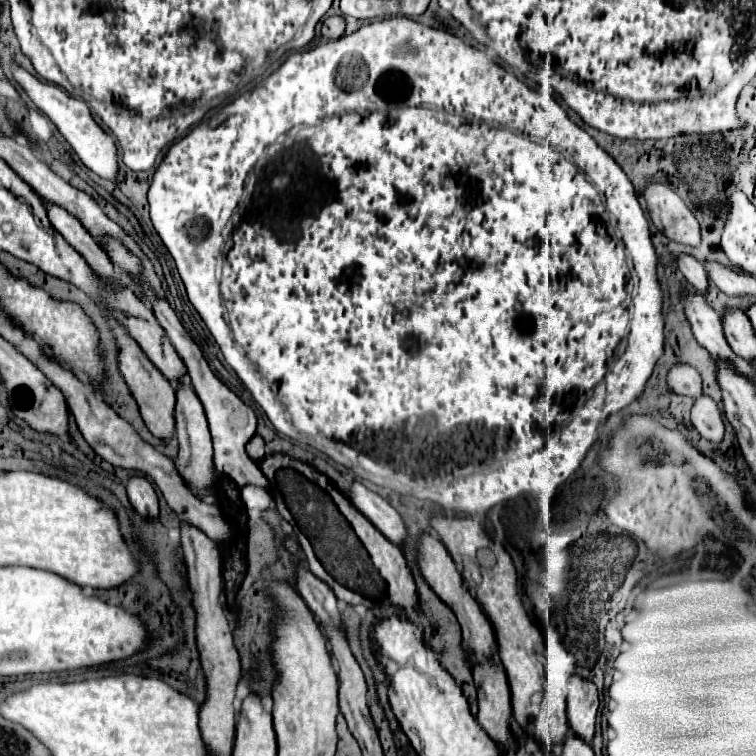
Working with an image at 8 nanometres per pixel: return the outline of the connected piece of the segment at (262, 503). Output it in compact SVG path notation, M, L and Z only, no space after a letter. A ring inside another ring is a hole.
M248 484L242 487L240 492L241 498L244 500L244 504L246 504L248 510L264 512L264 510L268 510L268 506L270 506L270 502L272 502L270 494L266 494L266 490L262 490L262 488L258 488L258 486Z

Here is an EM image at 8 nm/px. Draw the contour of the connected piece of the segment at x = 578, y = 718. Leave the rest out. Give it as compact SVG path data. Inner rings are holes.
M570 674L566 680L566 718L568 726L574 734L590 744L596 726L596 712L598 712L598 690L594 682Z

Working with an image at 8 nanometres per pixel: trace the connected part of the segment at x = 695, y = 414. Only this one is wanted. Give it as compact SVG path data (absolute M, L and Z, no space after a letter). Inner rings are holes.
M700 396L692 406L692 424L708 440L720 442L724 438L722 414L710 396Z

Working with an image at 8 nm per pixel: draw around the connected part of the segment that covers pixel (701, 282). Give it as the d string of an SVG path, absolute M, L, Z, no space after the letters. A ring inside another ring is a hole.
M678 254L676 256L676 266L678 270L686 276L686 280L698 290L698 292L706 292L708 288L708 276L704 272L704 266L690 254Z

